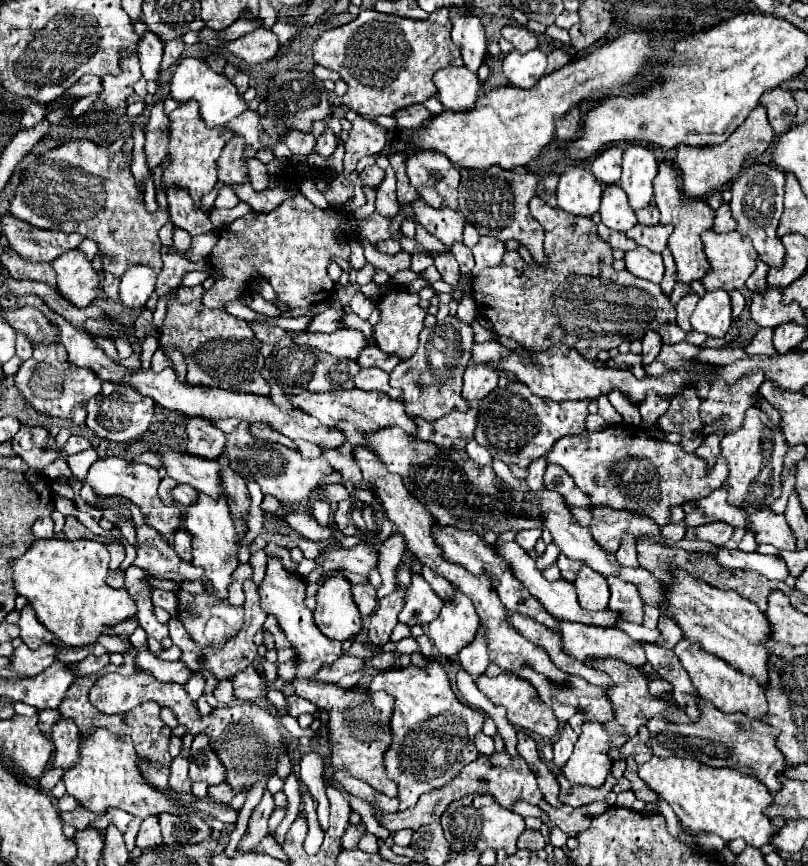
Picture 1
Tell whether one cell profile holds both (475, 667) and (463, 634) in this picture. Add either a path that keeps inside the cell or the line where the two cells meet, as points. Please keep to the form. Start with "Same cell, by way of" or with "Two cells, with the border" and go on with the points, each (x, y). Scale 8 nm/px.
Two cells, with the border (457, 657), (458, 653), (460, 653), (461, 650), (464, 650), (464, 647), (468, 647), (468, 645), (471, 645), (474, 642), (478, 629), (481, 626)

